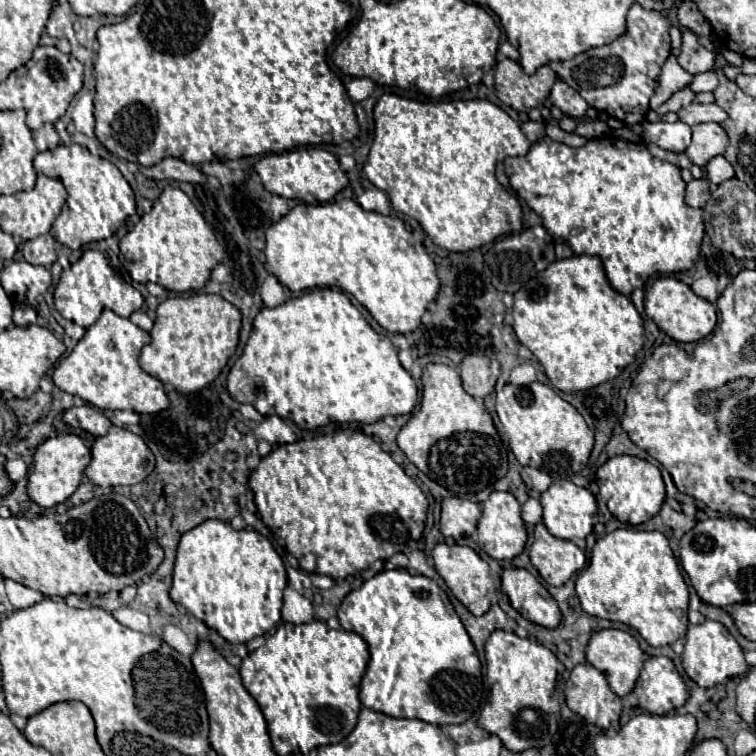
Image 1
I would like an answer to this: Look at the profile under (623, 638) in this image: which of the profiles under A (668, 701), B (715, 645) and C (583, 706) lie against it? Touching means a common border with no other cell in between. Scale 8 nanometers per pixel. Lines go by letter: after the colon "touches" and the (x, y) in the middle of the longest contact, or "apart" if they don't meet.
A: touches (640, 673)
B: apart
C: touches (605, 678)

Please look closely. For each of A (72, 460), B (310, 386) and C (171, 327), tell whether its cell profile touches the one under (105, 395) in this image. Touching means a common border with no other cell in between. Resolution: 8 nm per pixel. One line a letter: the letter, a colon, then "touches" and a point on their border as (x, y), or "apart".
A: apart
B: apart
C: touches (144, 369)

